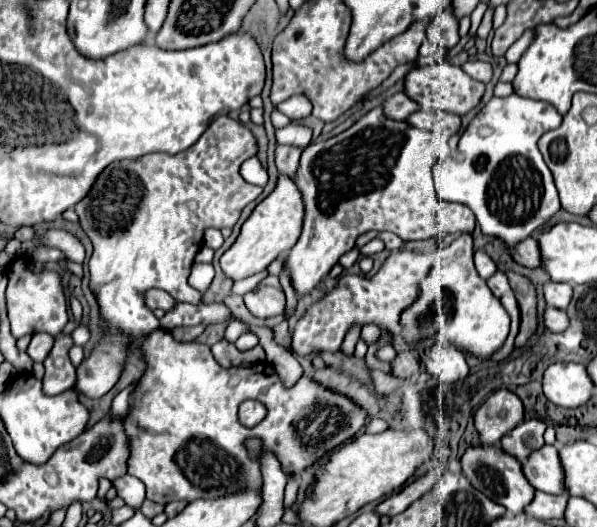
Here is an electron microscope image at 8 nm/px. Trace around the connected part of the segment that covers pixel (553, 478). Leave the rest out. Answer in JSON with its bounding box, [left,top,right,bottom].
[524,446,568,494]

